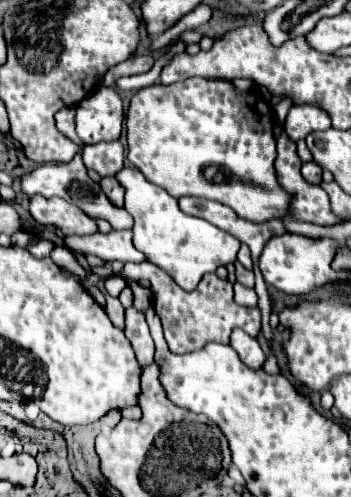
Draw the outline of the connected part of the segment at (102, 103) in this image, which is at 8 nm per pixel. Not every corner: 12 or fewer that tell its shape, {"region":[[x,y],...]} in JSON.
{"region":[[94,88],[76,108],[86,144],[118,140],[122,98]]}

